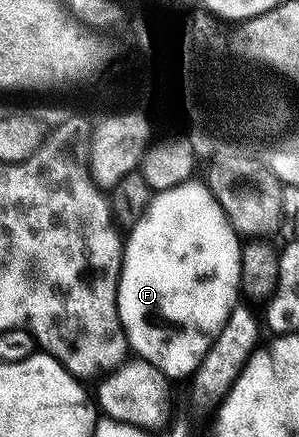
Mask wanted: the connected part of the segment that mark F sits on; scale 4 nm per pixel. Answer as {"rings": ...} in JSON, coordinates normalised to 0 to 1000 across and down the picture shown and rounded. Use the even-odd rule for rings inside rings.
{"rings":[[[629,414],[569,428],[548,437],[508,444],[492,476],[448,503],[452,522],[438,529],[438,540],[421,540],[411,570],[411,613],[398,627],[398,668],[391,670],[391,698],[398,700],[398,723],[411,757],[425,767],[425,792],[462,819],[498,826],[538,854],[552,854],[562,867],[595,872],[622,870],[649,858],[656,844],[672,835],[699,789],[712,789],[719,769],[739,762],[753,735],[766,735],[766,721],[803,691],[806,668],[799,661],[799,636],[806,634],[806,547],[773,517],[759,492],[746,485],[739,469],[719,455],[712,442],[692,428],[689,416]]]}

